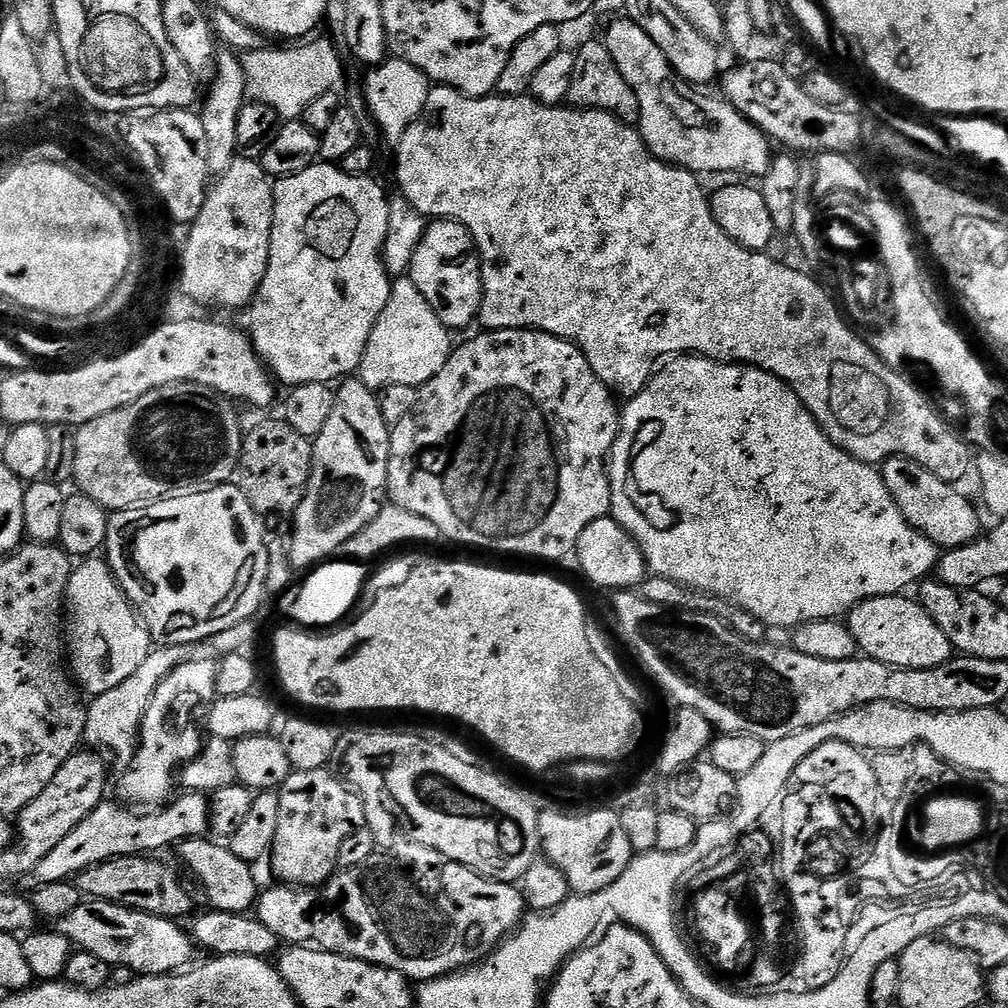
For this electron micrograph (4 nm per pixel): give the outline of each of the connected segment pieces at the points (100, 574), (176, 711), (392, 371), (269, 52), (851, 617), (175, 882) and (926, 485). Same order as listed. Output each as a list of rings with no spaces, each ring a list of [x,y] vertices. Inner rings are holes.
[[[88,558],[72,569],[66,597],[66,656],[77,685],[89,697],[126,682],[154,645],[137,611],[128,603],[107,559]]]
[[[191,660],[178,666],[166,678],[162,678],[162,686],[154,690],[154,698],[150,698],[150,706],[146,706],[146,714],[140,723],[140,734],[136,757],[130,762],[127,772],[119,777],[119,799],[128,806],[163,806],[173,799],[172,775],[190,763],[204,747],[205,737],[200,736],[200,728],[196,725],[196,711],[200,707],[211,705],[217,699],[216,690],[217,665],[210,660]]]
[[[410,278],[397,279],[392,285],[386,310],[382,310],[370,334],[366,354],[362,354],[358,378],[373,390],[386,386],[420,388],[430,382],[442,366],[446,366],[454,347],[454,340],[448,336],[451,336],[450,329],[438,318],[438,314],[434,314],[434,310],[430,310],[430,302],[422,298],[422,290],[418,290]]]
[[[316,39],[289,47],[292,48],[289,52],[279,52],[273,46],[267,46],[257,52],[243,53],[247,95],[252,100],[260,100],[266,106],[278,110],[285,121],[303,117],[304,108],[310,106],[314,98],[322,98],[322,94],[333,91],[344,72],[340,52],[331,44],[333,41]],[[300,46],[301,48],[296,48]]]
[[[907,595],[879,596],[863,600],[846,617],[850,634],[854,634],[857,649],[871,660],[892,664],[896,668],[926,670],[937,668],[953,659],[954,649],[950,638],[942,634],[938,622],[926,614],[919,599],[907,600]]]
[[[147,855],[123,856],[102,862],[93,868],[82,870],[76,877],[74,883],[80,891],[81,897],[93,900],[105,900],[111,904],[117,904],[123,908],[129,908],[132,912],[149,912],[151,916],[163,916],[169,920],[179,921],[180,916],[185,918],[193,915],[192,896],[184,889],[184,884],[163,864],[160,858],[149,858]]]
[[[902,456],[884,461],[882,475],[886,490],[890,490],[906,522],[910,522],[910,526],[917,528],[927,540],[934,542],[937,549],[961,548],[981,535],[980,516],[975,506],[956,489],[959,487],[955,483],[930,474],[930,470]]]

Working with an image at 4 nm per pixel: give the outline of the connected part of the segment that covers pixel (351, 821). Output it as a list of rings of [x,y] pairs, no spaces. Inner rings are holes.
[[[328,768],[293,770],[278,789],[278,834],[274,834],[270,861],[281,885],[307,890],[331,880],[338,871],[338,850],[342,850],[342,842],[365,827],[366,810],[360,793],[340,780]]]

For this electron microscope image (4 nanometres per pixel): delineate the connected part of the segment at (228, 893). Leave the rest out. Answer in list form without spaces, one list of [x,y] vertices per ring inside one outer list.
[[[212,838],[185,840],[178,848],[180,860],[200,883],[200,888],[208,899],[209,909],[230,914],[251,913],[258,904],[258,887],[256,888],[256,876],[252,873],[253,865],[238,858],[238,854],[234,854],[231,847],[224,845],[223,848],[220,844],[223,843]]]

